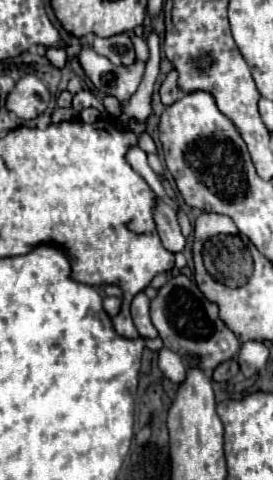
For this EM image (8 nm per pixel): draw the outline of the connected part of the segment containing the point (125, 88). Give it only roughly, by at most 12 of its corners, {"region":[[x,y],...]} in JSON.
{"region":[[92,48],[78,60],[96,88],[130,100],[145,72],[140,60],[114,66]]}

